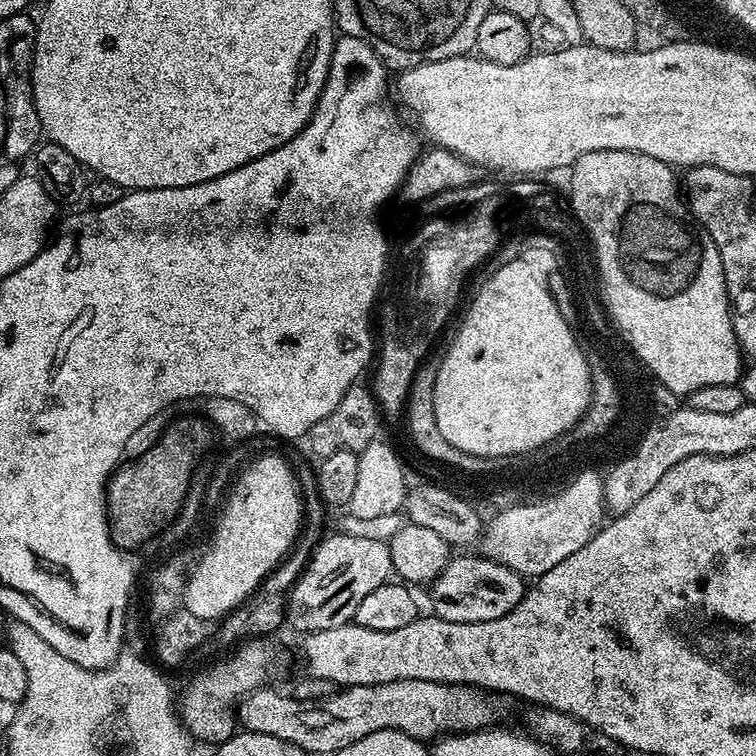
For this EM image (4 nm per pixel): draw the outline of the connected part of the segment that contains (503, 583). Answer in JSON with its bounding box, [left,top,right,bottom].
[431,554,526,622]

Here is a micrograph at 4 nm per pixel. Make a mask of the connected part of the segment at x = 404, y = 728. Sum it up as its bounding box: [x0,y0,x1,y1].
[237,680,497,754]

